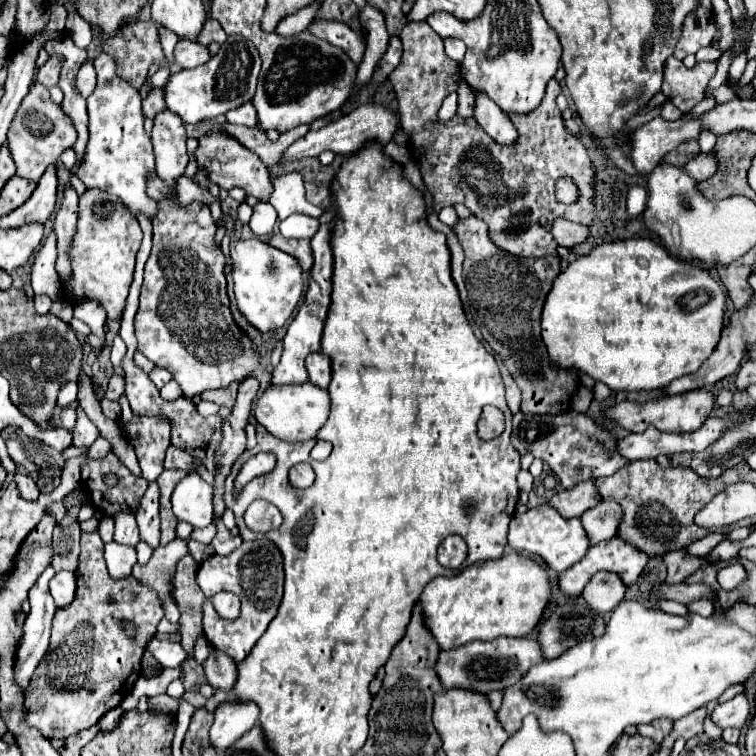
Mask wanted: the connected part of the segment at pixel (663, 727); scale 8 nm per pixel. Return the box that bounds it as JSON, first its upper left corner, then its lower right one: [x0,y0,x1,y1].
[638,718,672,742]

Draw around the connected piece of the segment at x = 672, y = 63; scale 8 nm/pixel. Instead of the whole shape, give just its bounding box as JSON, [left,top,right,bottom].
[662,58,716,112]

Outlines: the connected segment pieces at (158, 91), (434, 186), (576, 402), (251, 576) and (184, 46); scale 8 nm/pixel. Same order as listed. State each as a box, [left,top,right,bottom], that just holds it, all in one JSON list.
[[142,88,166,120],[390,22,594,258],[572,388,592,412],[198,540,284,662],[174,40,210,68]]

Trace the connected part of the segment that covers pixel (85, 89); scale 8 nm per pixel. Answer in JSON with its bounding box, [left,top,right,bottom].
[76,62,97,98]

